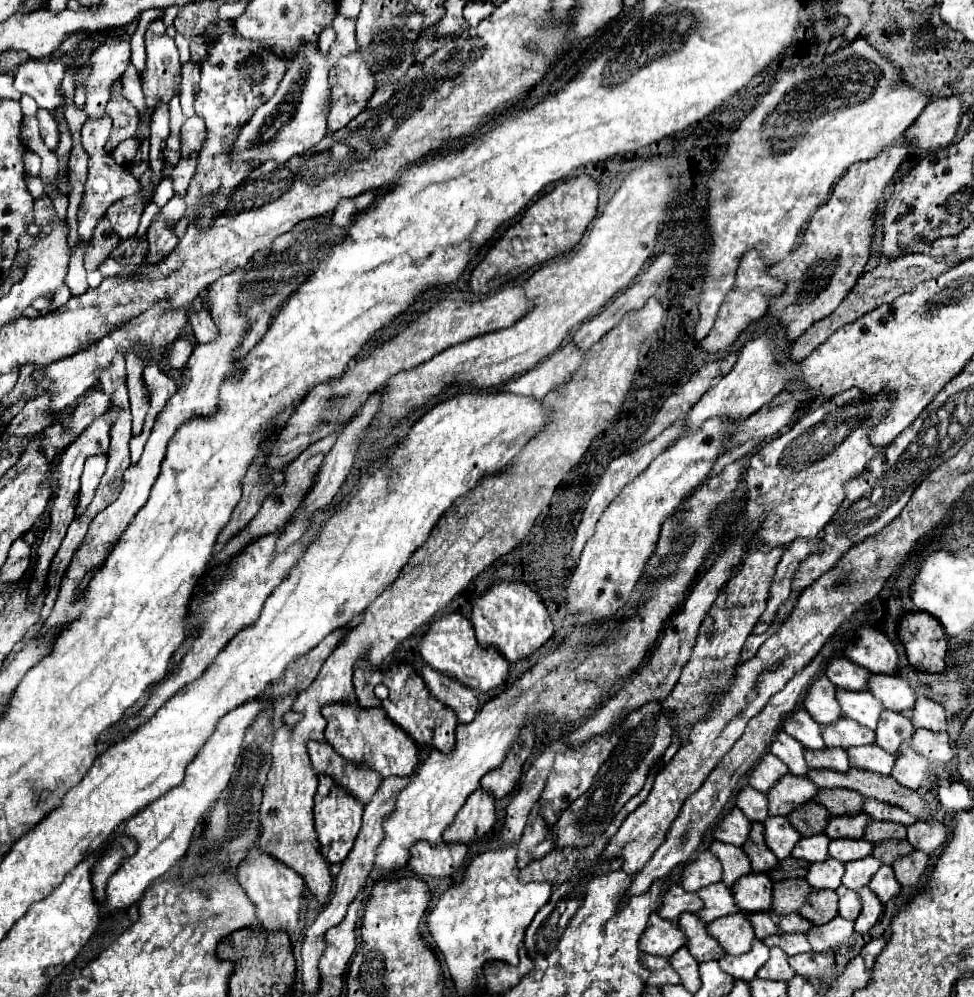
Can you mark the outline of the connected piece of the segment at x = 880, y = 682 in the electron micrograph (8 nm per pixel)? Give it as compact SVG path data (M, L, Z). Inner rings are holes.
M870 674L868 690L876 698L880 698L884 708L894 710L894 712L912 710L912 706L916 702L914 688L910 686L908 680L904 680L898 674L894 674L894 676L890 676L890 674Z

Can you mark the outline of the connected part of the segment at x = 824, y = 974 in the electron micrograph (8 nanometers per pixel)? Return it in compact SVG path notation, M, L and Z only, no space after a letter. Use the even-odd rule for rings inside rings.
M834 952L796 954L796 956L790 956L788 962L796 970L796 974L808 980L826 980L834 974Z

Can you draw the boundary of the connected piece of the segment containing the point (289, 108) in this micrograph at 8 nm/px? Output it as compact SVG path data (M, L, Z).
M304 46L296 58L288 62L286 76L282 78L276 94L260 106L254 116L242 126L238 140L234 142L234 158L238 160L276 160L276 162L286 162L296 154L304 154L308 148L318 144L326 136L326 118L328 118L328 90L330 90L330 66L328 66L328 52L322 52L320 46Z

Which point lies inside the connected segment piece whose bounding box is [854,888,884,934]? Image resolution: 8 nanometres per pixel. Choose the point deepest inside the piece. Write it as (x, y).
(871, 909)

